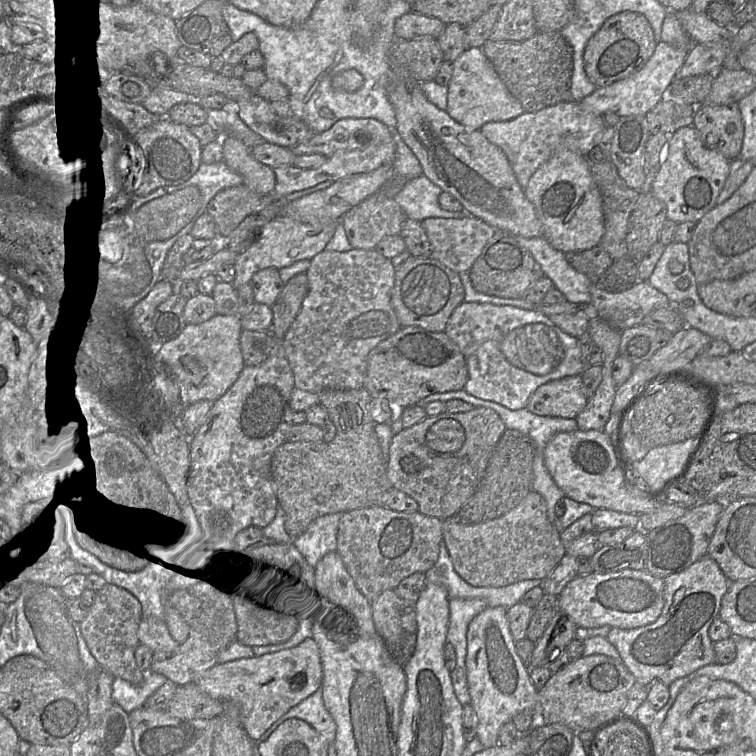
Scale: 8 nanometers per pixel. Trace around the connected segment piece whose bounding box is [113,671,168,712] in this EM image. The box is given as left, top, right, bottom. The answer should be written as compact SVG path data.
M149 671L141 685L125 677L116 677L113 683L115 701L120 702L126 710L131 712L144 706L147 699L167 681L168 678L165 675L156 671Z

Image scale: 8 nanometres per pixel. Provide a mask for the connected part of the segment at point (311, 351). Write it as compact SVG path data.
M351 249L345 252L323 250L310 260L306 271L309 290L291 326L281 340L295 389L318 394L322 390L349 390L363 387L371 350L400 328L391 303L395 267L391 259L376 249Z

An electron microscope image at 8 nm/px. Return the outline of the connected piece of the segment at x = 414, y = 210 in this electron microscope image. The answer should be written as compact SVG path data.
M421 175L407 180L395 195L395 201L409 219L422 222L427 218L463 218L472 216L465 209L458 212L443 210L439 205L442 190Z

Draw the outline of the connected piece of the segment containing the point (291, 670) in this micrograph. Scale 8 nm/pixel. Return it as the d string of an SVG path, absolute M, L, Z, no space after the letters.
M312 636L289 649L217 663L203 672L195 684L223 704L235 702L242 727L253 741L258 742L276 720L321 687L322 677L319 644Z

